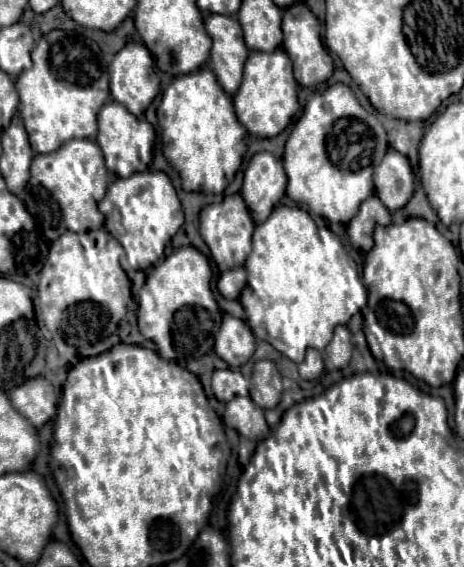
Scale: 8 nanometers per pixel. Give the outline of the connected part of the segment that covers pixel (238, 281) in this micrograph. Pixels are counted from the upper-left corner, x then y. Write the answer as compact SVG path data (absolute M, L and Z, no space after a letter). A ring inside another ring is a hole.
M235 267L221 273L217 281L217 290L225 299L239 299L239 293L243 287L245 287L243 267Z

